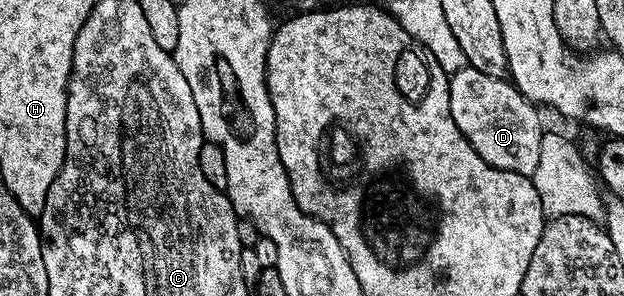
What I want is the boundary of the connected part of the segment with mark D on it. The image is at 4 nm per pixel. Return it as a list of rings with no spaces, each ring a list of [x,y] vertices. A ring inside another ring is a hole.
[[[467,65],[450,80],[450,116],[456,121],[456,129],[488,161],[488,165],[512,173],[533,176],[540,162],[540,145],[544,142],[539,108],[518,92],[509,78],[488,77],[480,69]]]

